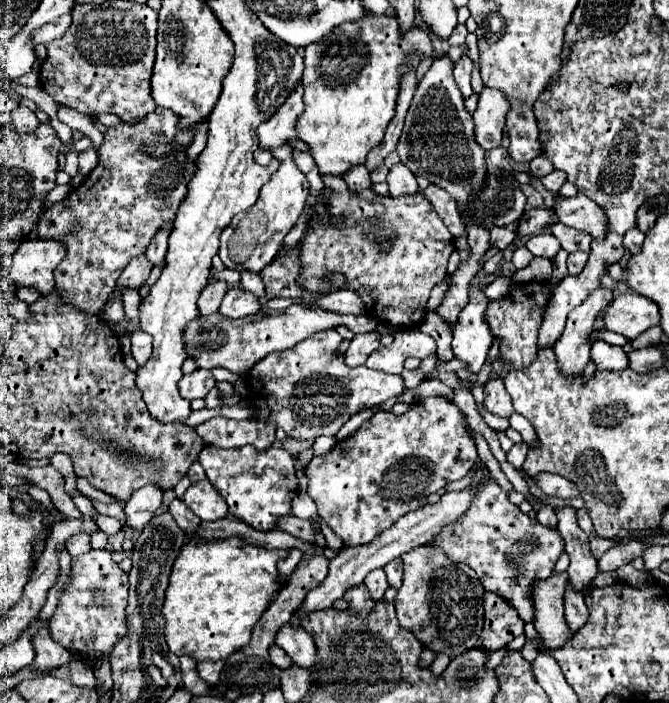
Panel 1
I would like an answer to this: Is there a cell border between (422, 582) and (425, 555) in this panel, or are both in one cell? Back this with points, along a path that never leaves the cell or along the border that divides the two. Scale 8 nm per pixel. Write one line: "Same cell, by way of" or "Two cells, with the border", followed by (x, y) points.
Same cell, by way of (417, 569)

